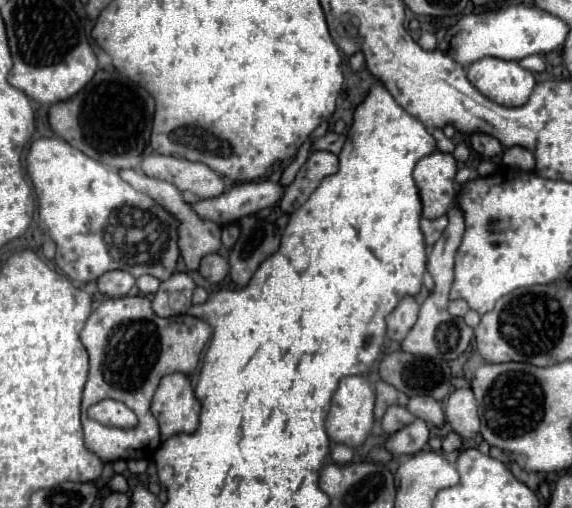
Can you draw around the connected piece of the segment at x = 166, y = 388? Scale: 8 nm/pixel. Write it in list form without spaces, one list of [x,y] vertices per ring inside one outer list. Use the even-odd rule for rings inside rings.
[[[181,372],[163,376],[153,396],[151,412],[159,420],[163,440],[179,432],[195,432],[199,424],[201,402],[195,396],[191,380]]]

